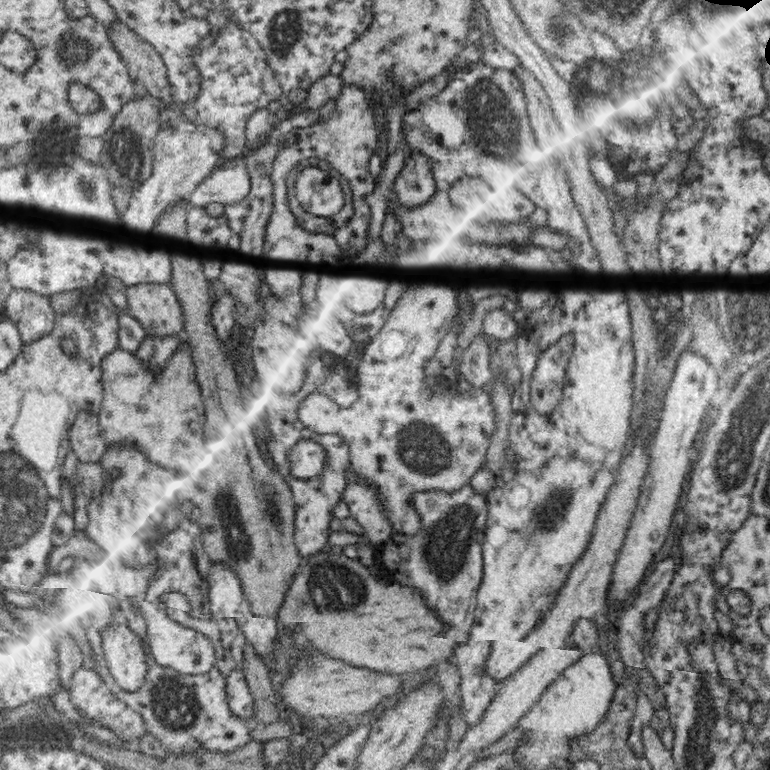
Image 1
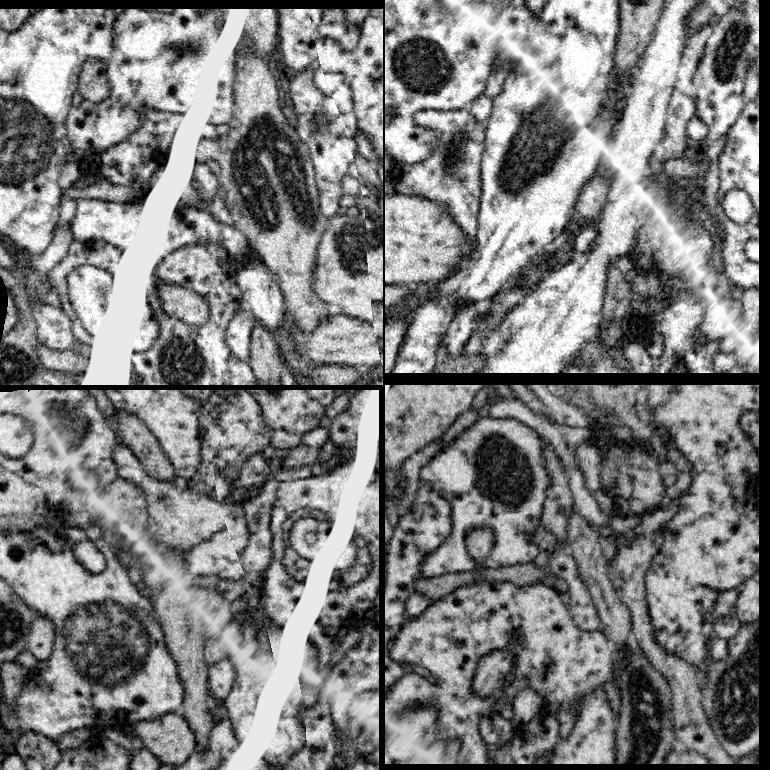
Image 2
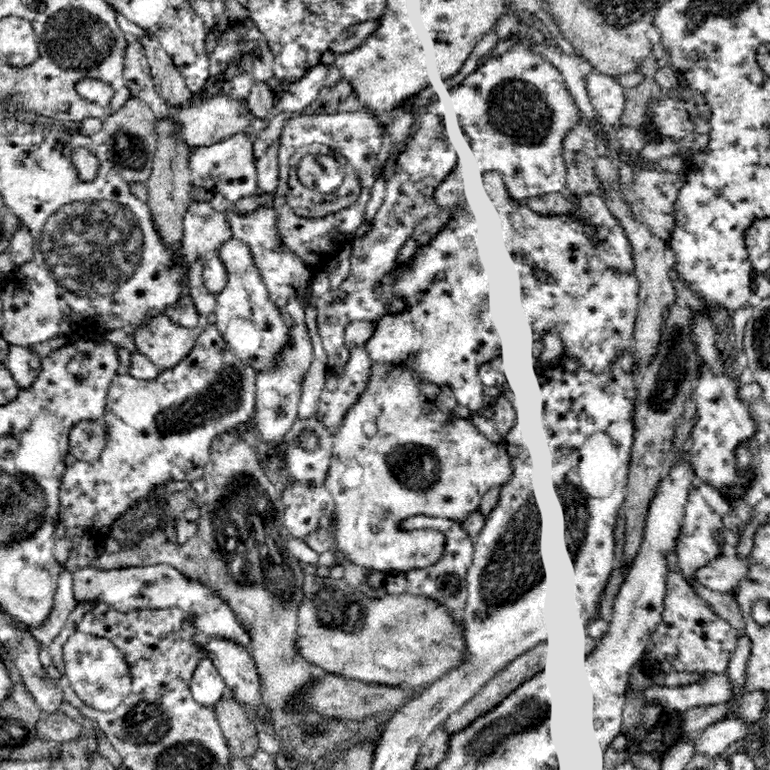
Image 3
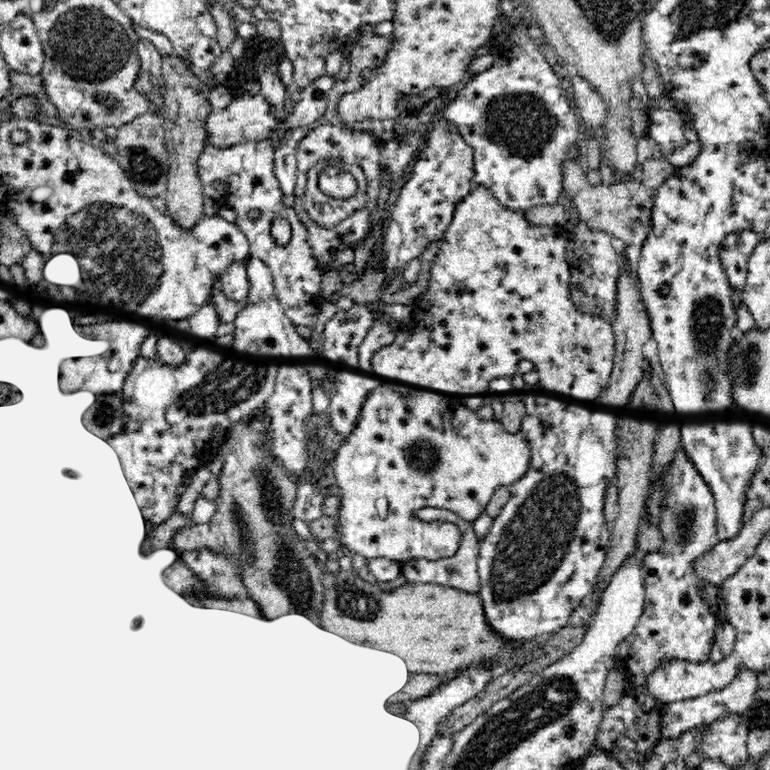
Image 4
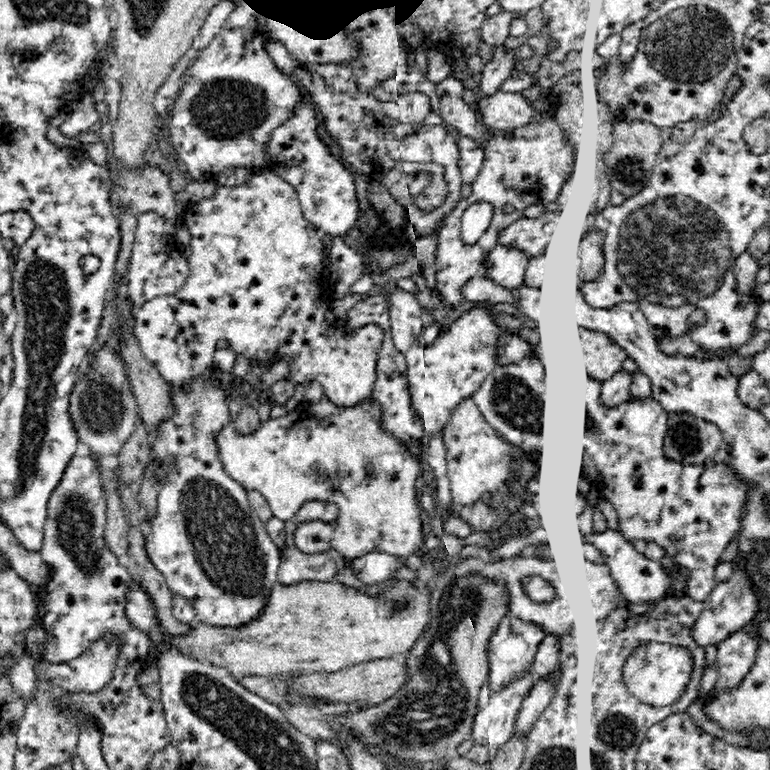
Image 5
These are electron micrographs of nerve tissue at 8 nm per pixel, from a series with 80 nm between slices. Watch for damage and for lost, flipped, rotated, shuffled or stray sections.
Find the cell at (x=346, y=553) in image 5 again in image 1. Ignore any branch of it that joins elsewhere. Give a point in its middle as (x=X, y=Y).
(x=402, y=438)

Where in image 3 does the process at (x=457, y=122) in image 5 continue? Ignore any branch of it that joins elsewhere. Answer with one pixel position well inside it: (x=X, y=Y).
(x=300, y=95)

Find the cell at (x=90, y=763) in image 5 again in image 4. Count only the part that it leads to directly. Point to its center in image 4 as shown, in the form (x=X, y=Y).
(x=736, y=699)

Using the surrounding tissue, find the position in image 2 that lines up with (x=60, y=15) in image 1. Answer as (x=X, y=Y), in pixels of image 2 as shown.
(x=46, y=394)

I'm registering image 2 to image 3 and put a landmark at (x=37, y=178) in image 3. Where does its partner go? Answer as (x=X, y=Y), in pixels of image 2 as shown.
(x=41, y=574)

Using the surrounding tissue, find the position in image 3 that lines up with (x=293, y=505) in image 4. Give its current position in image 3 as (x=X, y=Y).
(x=281, y=518)

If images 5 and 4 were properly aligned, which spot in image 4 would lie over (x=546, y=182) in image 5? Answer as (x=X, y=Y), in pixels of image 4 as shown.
(x=212, y=187)

